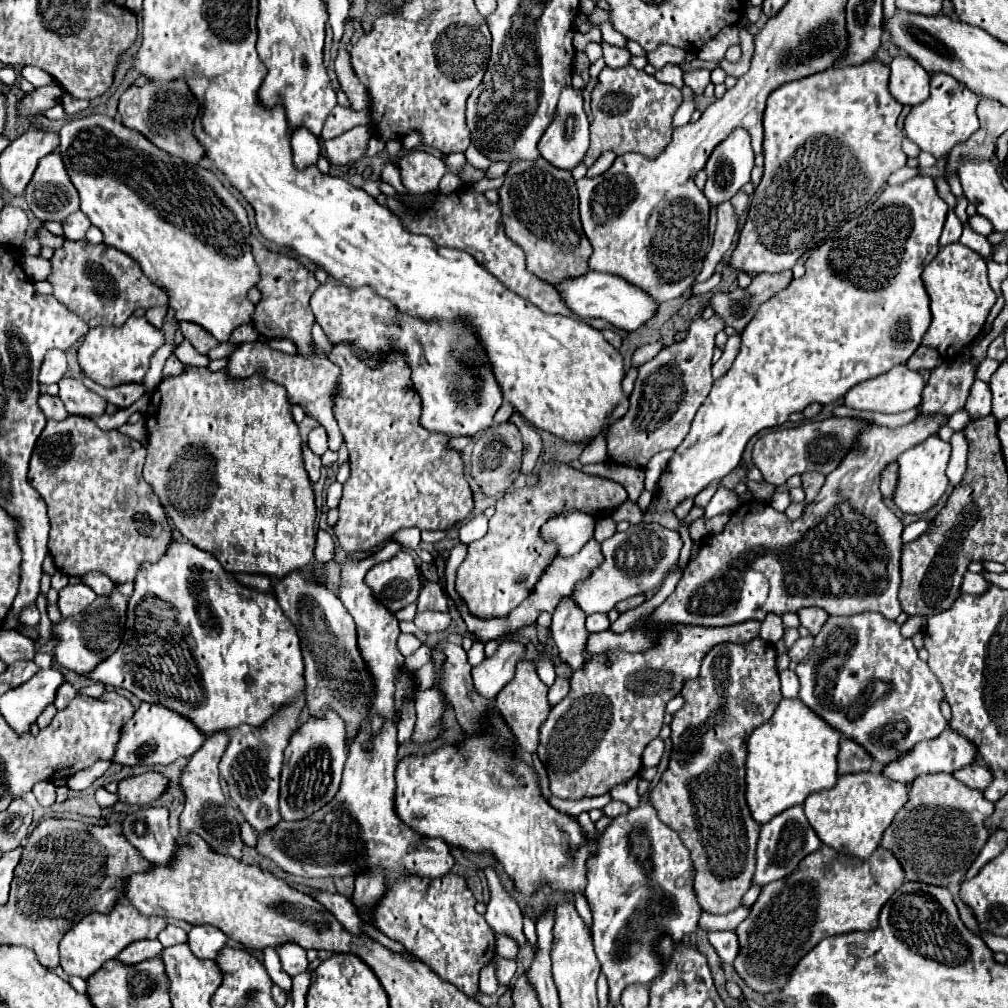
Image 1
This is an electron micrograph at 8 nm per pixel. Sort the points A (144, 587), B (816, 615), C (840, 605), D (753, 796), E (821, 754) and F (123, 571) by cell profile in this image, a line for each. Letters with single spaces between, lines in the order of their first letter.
A
B
C
D E
F

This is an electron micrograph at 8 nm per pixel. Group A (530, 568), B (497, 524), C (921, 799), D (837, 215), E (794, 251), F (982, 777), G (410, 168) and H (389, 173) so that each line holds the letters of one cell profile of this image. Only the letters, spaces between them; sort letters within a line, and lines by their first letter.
A B
C
D E
F
G
H

